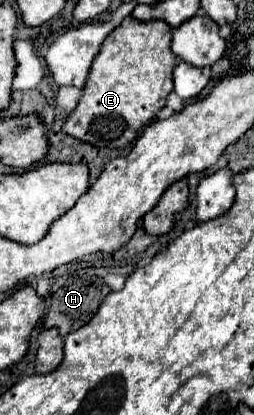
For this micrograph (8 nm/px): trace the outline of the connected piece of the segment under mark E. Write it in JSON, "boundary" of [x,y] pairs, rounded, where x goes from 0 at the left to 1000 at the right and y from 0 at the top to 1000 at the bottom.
{"boundary":[[[524,39],[492,43],[429,92],[413,92],[398,111],[398,130],[382,130],[366,149],[366,169],[350,173],[350,198],[327,217],[327,231],[303,251],[303,260],[272,275],[272,284],[248,299],[248,318],[311,333],[327,342],[350,342],[390,357],[500,357],[563,304],[579,304],[626,265],[650,260],[657,231],[681,217],[681,169],[697,159],[697,135],[673,120],[673,67],[634,48],[587,48],[555,53]]]}

